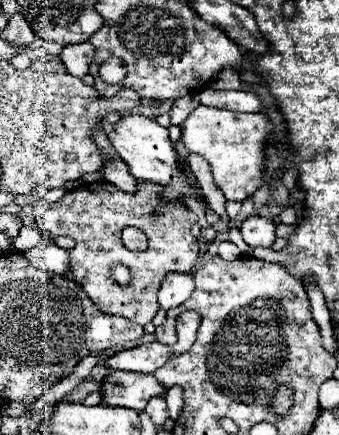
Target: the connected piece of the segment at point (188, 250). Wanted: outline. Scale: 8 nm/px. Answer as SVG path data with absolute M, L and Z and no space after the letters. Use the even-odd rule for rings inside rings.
M88 183L78 189L68 191L52 209L48 209L44 215L36 211L36 223L42 233L48 235L66 235L76 241L76 247L72 249L72 275L82 285L86 295L94 301L94 305L108 315L120 315L128 321L134 321L138 325L146 325L152 321L158 305L158 289L162 279L168 271L192 271L200 249L198 241L192 237L182 237L180 227L186 227L188 223L196 221L196 215L186 209L170 203L168 207L162 207L158 197L164 189L156 183L140 183L140 193L130 195L124 191L118 191L118 187L112 187L112 183ZM136 225L150 241L148 249L144 253L128 251L122 245L120 233L124 227ZM114 263L124 263L134 271L134 279L130 285L120 287L110 277L110 267Z

